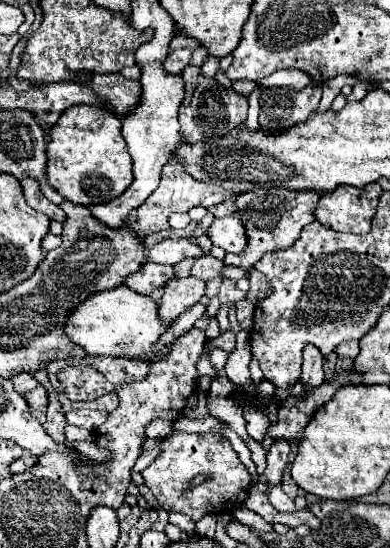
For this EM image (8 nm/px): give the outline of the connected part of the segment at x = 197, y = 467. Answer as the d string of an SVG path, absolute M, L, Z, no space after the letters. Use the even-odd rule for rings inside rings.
M178 430L162 440L162 452L142 472L142 476L166 512L182 512L194 522L198 522L204 514L226 512L228 508L244 504L250 482L246 466L226 438L220 434L186 434ZM198 474L206 476L206 480L200 486L194 486L194 490L186 492L188 482Z

